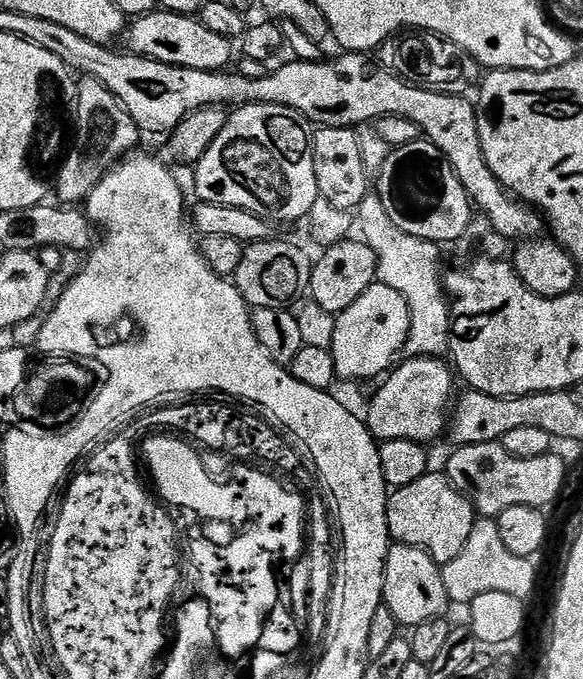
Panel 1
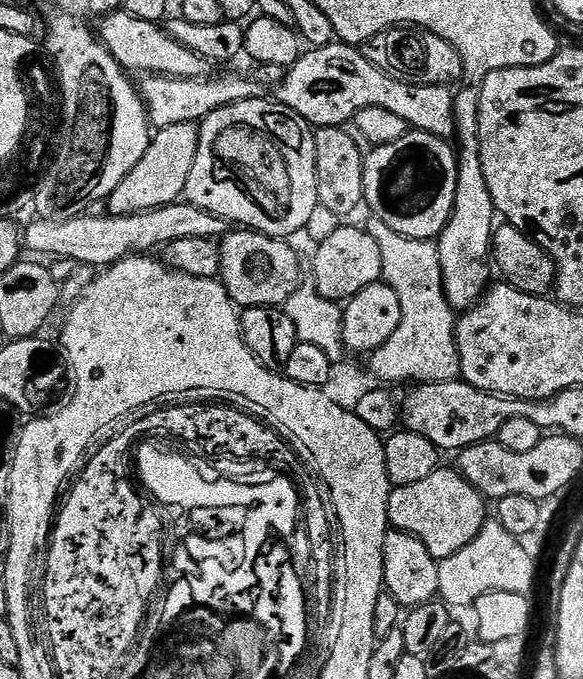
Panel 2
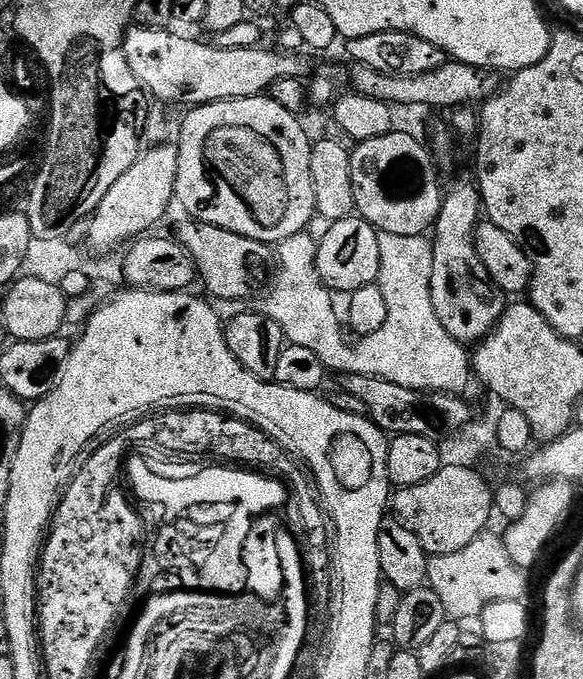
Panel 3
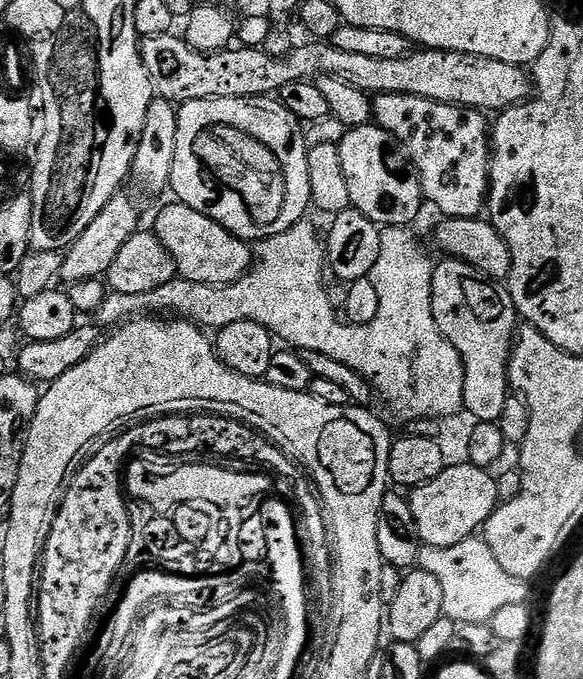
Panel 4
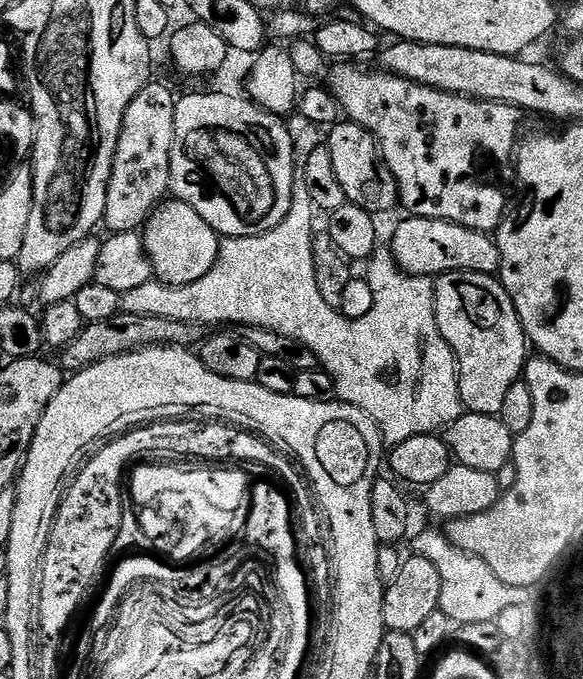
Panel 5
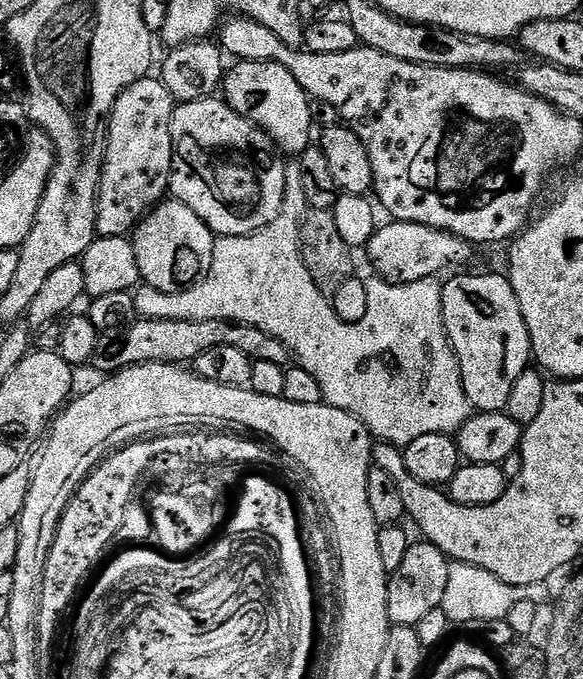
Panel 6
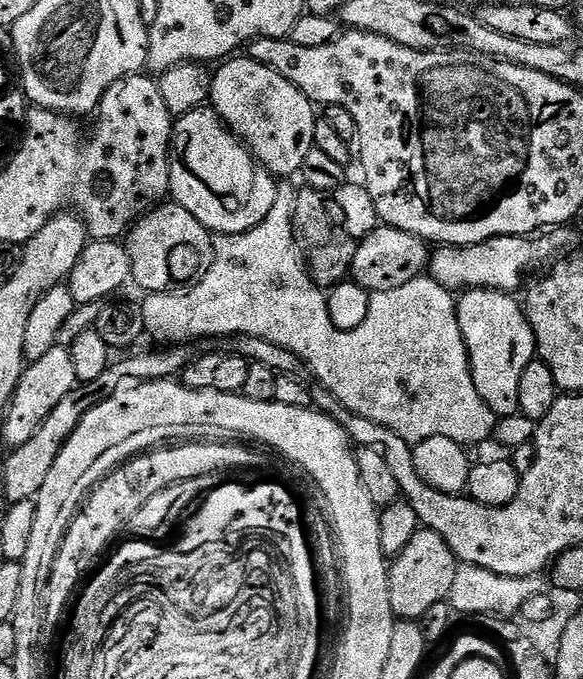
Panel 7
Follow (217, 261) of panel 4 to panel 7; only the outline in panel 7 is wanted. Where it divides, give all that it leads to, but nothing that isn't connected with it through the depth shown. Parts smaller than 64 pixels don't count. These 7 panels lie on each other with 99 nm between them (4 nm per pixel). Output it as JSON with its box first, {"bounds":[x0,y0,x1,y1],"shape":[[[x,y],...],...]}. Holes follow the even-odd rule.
{"bounds":[126,202,213,294],"shape":[[[175,202],[161,203],[152,211],[139,217],[127,233],[126,247],[132,271],[131,283],[137,284],[142,290],[141,293],[144,294],[183,289],[185,286],[191,285],[203,273],[209,263],[213,243],[213,233],[204,228],[202,222],[198,222],[198,218],[194,218],[194,214],[190,214],[190,210],[186,210]]]}

